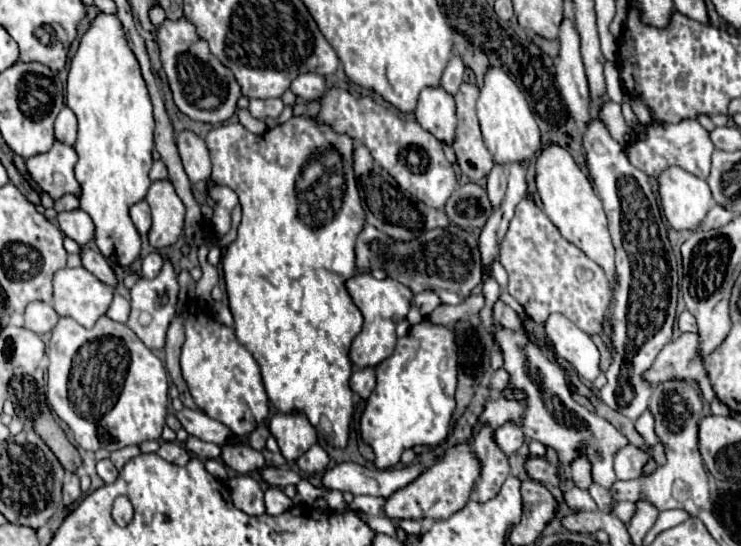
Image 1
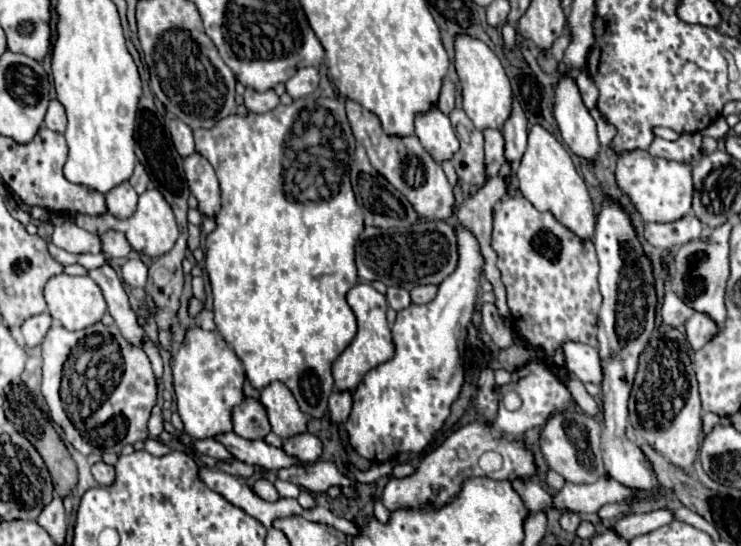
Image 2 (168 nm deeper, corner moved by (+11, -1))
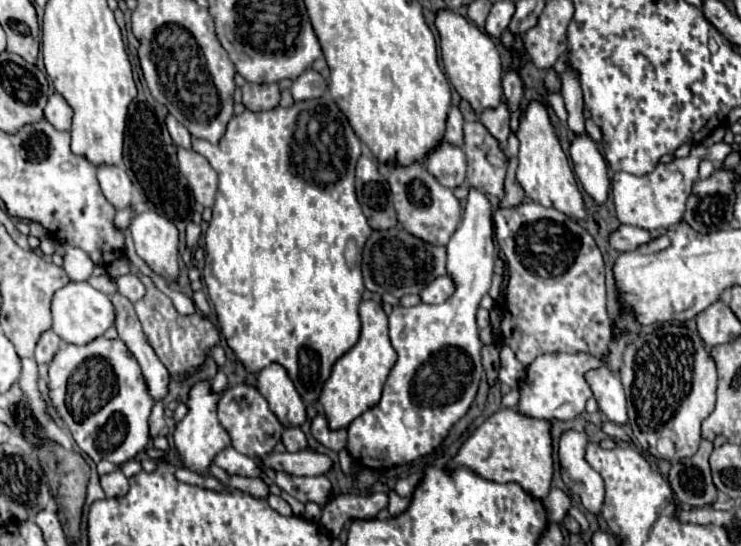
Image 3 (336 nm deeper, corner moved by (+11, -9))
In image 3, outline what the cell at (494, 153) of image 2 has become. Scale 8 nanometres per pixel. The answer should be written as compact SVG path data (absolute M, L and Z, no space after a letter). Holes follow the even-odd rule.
M500 104L496 110L484 110L484 114L480 116L480 122L496 138L500 150L506 150L506 146L508 146L508 136L510 136L508 118L510 118L510 114L508 114L506 104Z

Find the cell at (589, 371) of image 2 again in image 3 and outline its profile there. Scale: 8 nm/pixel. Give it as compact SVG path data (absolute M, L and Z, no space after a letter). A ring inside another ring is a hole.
M608 366L588 370L584 378L590 384L598 408L604 412L604 416L616 424L626 424L626 396L620 378Z

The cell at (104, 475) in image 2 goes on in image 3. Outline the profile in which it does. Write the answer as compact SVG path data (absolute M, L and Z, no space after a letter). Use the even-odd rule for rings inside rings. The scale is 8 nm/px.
M114 470L110 474L100 476L100 484L102 484L108 498L112 498L112 496L118 498L118 496L124 496L128 492L128 480L120 470Z

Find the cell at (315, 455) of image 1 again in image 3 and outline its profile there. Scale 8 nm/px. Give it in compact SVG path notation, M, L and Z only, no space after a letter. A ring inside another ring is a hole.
M288 428L288 430L284 430L282 442L284 442L288 452L300 452L300 450L308 448L306 436L304 436L304 432L300 428Z

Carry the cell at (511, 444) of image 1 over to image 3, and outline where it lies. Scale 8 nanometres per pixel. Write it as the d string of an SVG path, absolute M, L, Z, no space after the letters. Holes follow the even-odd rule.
M562 352L544 354L536 358L528 366L526 378L518 388L520 402L516 410L536 420L574 420L584 412L584 404L592 396L592 390L584 380L584 372L592 370L592 366L602 366L602 360L592 358L588 354L562 354Z

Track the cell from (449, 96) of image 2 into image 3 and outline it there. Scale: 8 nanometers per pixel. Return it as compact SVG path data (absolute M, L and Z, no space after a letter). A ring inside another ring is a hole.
M450 106L448 112L448 120L446 120L446 130L444 130L444 138L454 144L454 146L462 146L462 114L456 106Z

